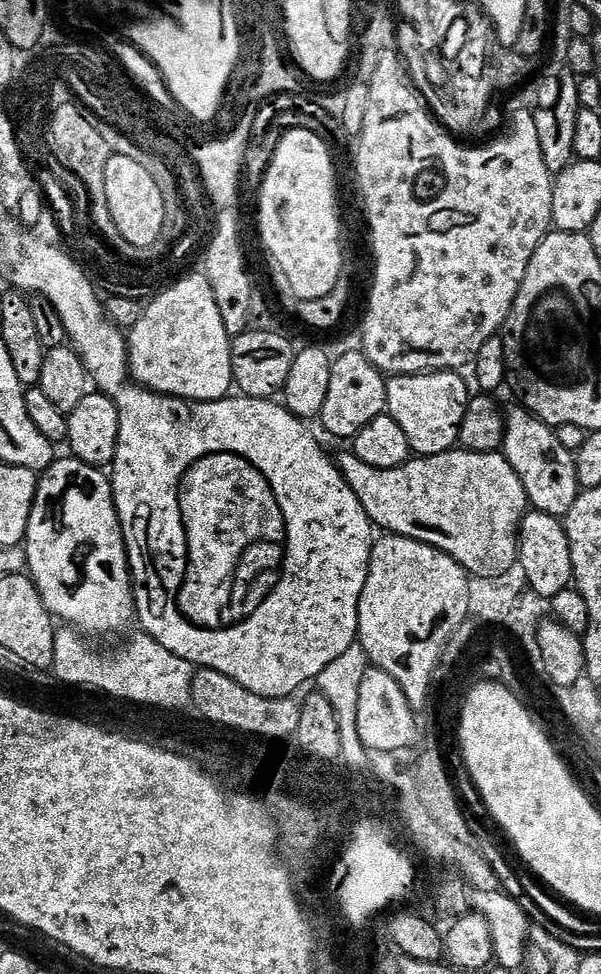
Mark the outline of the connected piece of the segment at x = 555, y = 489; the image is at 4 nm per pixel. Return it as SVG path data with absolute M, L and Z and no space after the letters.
M517 406L508 416L505 415L504 421L502 454L519 476L531 507L556 519L563 519L580 493L575 457L562 447L557 433L527 409Z

